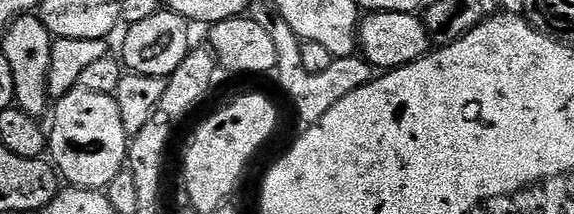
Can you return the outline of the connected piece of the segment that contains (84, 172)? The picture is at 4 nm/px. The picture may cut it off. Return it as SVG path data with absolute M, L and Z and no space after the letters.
M76 86L72 92L54 101L50 120L49 156L51 152L54 167L68 185L105 190L109 182L124 171L129 137L125 126L121 126L121 110L117 110L114 96L93 94L93 90Z

